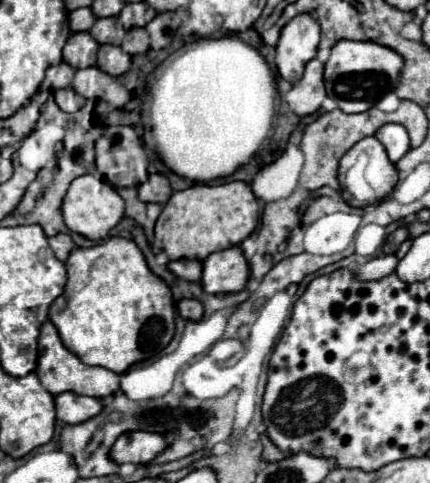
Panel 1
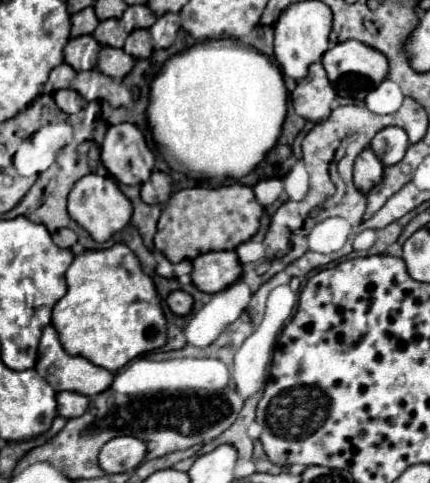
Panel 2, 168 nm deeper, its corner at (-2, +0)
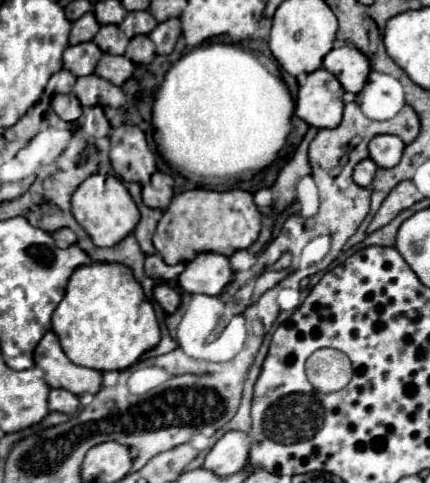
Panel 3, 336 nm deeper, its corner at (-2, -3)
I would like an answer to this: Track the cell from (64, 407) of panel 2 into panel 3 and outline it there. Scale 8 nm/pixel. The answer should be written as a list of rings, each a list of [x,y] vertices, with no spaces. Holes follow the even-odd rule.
[[[51,390],[49,392],[49,410],[61,414],[75,414],[79,408],[79,398],[67,390]]]

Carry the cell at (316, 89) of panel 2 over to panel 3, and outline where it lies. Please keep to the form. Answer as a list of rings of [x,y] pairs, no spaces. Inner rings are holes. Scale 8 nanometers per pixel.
[[[319,68],[307,76],[307,82],[299,88],[297,92],[297,102],[295,102],[295,114],[305,120],[309,126],[315,128],[337,128],[341,122],[343,114],[343,88],[339,80],[325,68]]]

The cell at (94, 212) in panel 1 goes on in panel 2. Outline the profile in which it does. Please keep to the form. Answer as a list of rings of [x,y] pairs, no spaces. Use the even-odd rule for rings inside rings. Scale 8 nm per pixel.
[[[87,175],[83,179],[79,179],[75,183],[75,187],[69,193],[69,203],[67,203],[67,211],[71,215],[71,219],[75,219],[97,243],[105,243],[113,237],[113,233],[121,231],[133,213],[131,201],[121,193],[119,185],[113,179],[87,179]]]

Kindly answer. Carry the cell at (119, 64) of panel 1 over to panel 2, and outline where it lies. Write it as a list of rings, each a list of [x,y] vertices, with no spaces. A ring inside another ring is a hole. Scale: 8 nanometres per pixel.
[[[103,47],[99,53],[97,69],[115,81],[121,81],[133,69],[133,65],[135,65],[135,59],[127,55],[123,49]]]

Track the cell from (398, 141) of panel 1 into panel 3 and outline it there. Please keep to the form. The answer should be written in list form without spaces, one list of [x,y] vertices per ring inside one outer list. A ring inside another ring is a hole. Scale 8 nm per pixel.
[[[381,134],[375,136],[369,142],[369,158],[379,166],[379,168],[393,168],[399,164],[403,156],[405,144],[399,136],[393,134]]]

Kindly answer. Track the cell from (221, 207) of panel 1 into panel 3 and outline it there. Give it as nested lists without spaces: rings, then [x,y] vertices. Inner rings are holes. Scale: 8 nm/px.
[[[233,188],[225,192],[217,190],[187,190],[171,200],[171,206],[163,212],[153,244],[167,264],[189,262],[201,252],[215,252],[231,256],[237,250],[249,248],[261,230],[261,212],[253,202],[253,196],[245,190]]]

